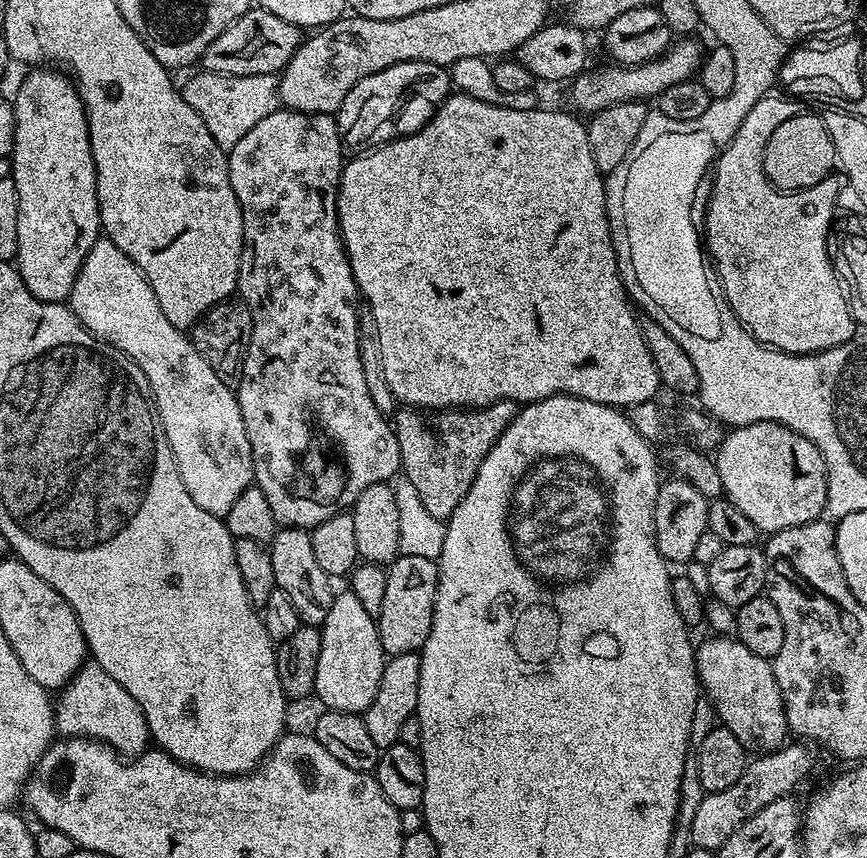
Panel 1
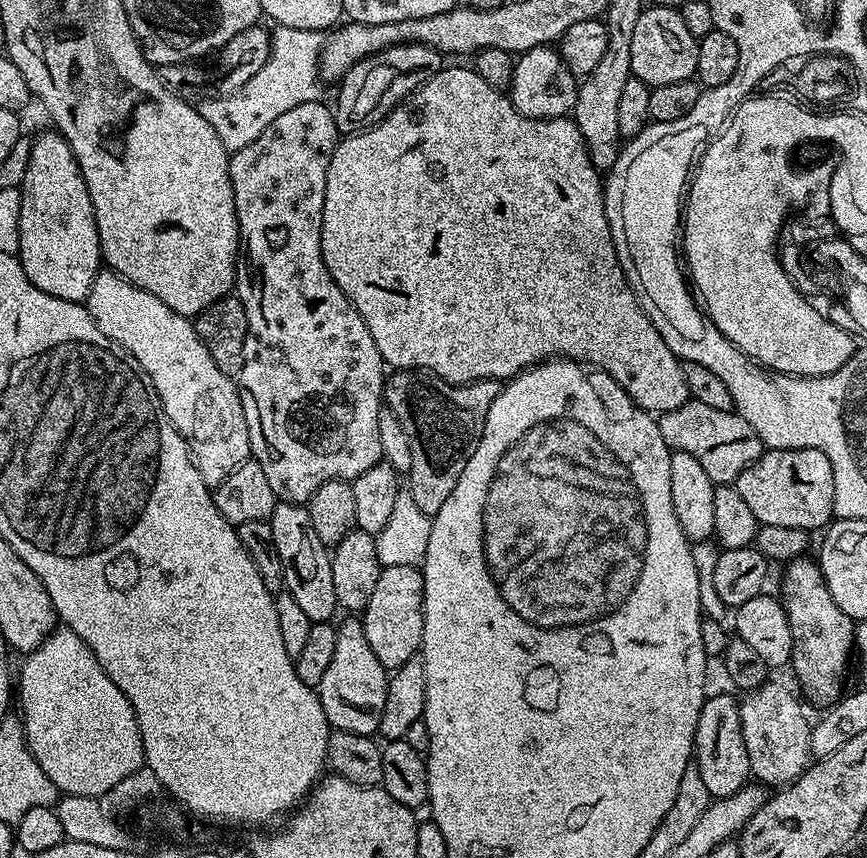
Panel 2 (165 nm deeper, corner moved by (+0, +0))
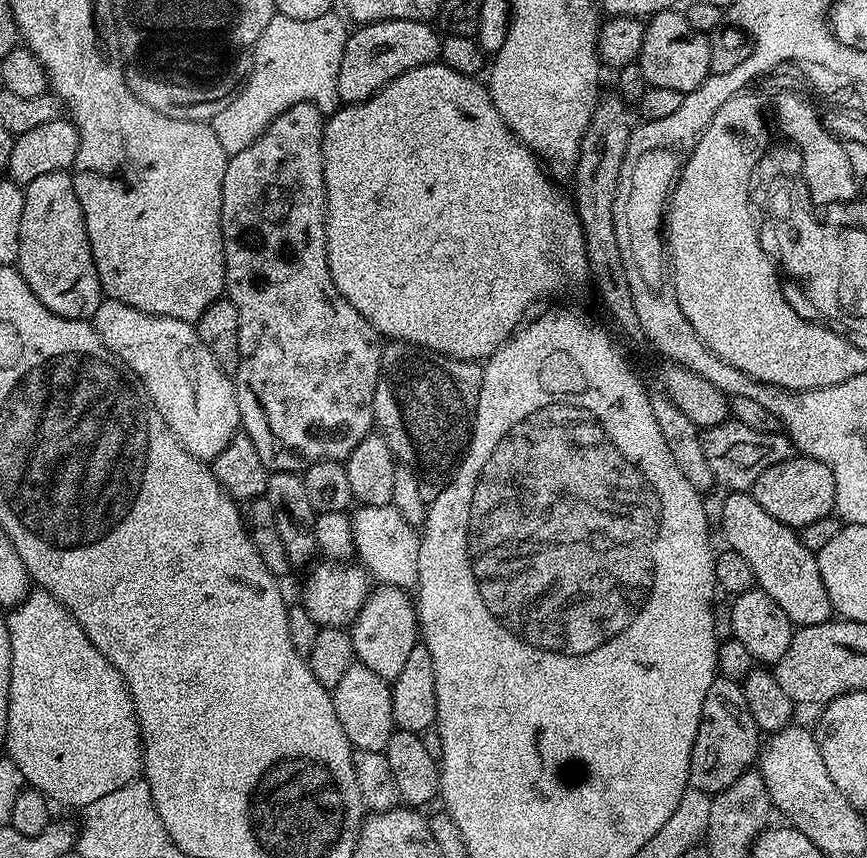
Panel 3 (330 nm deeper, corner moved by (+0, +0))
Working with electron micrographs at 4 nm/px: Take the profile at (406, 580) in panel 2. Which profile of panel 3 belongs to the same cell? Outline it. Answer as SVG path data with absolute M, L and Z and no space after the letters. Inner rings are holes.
M385 584L373 587L362 610L352 621L350 631L358 663L366 666L366 670L374 670L378 678L389 682L396 680L420 636L413 597L402 588Z

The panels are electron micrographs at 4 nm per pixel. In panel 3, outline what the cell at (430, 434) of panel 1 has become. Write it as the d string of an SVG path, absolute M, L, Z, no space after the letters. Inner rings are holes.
M403 342L383 345L372 403L372 419L375 427L386 438L393 456L416 475L419 493L426 502L438 498L438 494L446 490L446 486L456 476L460 463L464 461L464 455L468 453L483 381L484 370L477 361L455 360L441 352L431 352L428 348L417 348L414 344Z

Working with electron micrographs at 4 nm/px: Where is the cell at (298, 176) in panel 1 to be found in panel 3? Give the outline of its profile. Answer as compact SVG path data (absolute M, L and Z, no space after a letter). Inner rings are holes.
M295 104L290 106L256 139L246 150L230 157L226 166L226 174L222 182L222 234L224 235L224 279L226 281L226 296L238 306L238 346L240 361L234 374L236 397L242 431L254 442L262 462L272 472L295 472L314 460L345 461L354 446L362 442L374 428L372 419L372 403L374 390L380 373L380 354L382 337L375 328L342 298L338 286L334 286L334 278L328 265L326 250L326 201L324 199L324 159L322 158L322 138L324 137L325 117L312 104Z

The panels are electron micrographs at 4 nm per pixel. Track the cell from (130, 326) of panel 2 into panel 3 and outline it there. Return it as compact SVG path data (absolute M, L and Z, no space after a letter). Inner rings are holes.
M104 298L90 323L116 359L121 360L143 382L153 406L162 414L168 429L190 455L211 462L218 454L222 454L222 450L226 450L226 446L242 428L236 385L233 377L223 372L218 362L214 362L214 354L206 350L202 338L198 338L195 327L189 321L146 314L134 306L126 306L126 302Z

